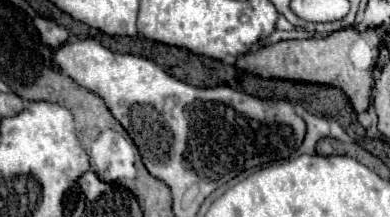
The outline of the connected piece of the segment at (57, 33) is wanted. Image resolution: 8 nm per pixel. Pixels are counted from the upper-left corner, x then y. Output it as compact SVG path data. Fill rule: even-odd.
M35 18L33 24L35 24L35 28L39 30L41 40L43 40L45 44L49 44L51 48L59 48L59 46L65 44L67 38L69 38L67 28L55 24L53 20L47 20L47 18Z

